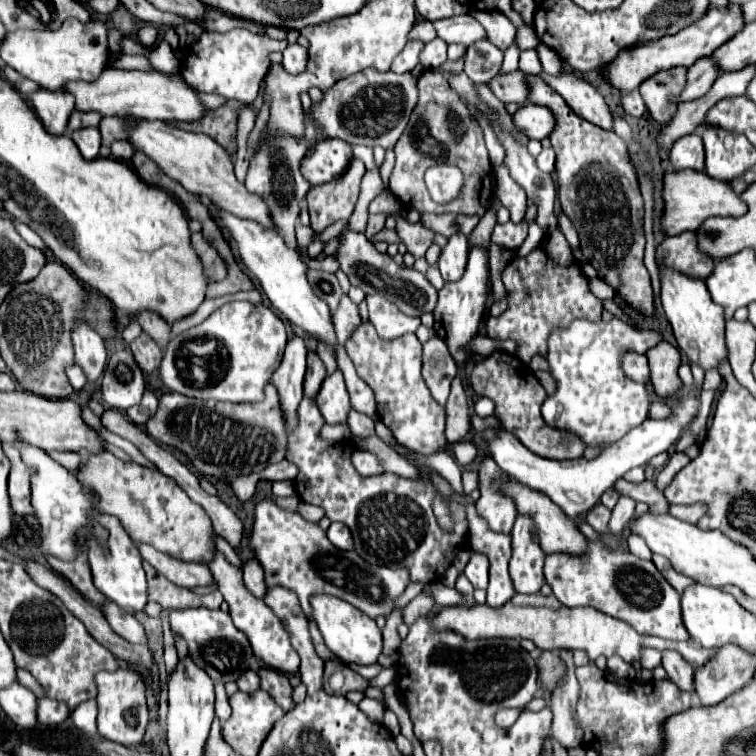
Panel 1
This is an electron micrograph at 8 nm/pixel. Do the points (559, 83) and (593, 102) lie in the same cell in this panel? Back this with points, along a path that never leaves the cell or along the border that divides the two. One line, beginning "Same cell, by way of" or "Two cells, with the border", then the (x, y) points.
Same cell, by way of (590, 102)

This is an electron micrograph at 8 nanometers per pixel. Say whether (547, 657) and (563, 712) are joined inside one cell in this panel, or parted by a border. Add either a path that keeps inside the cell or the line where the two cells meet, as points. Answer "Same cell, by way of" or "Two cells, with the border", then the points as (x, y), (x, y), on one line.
Two cells, with the border (551, 691), (557, 689), (557, 685), (561, 683), (562, 678), (566, 673), (566, 665), (561, 661), (561, 658), (558, 658), (556, 652)

